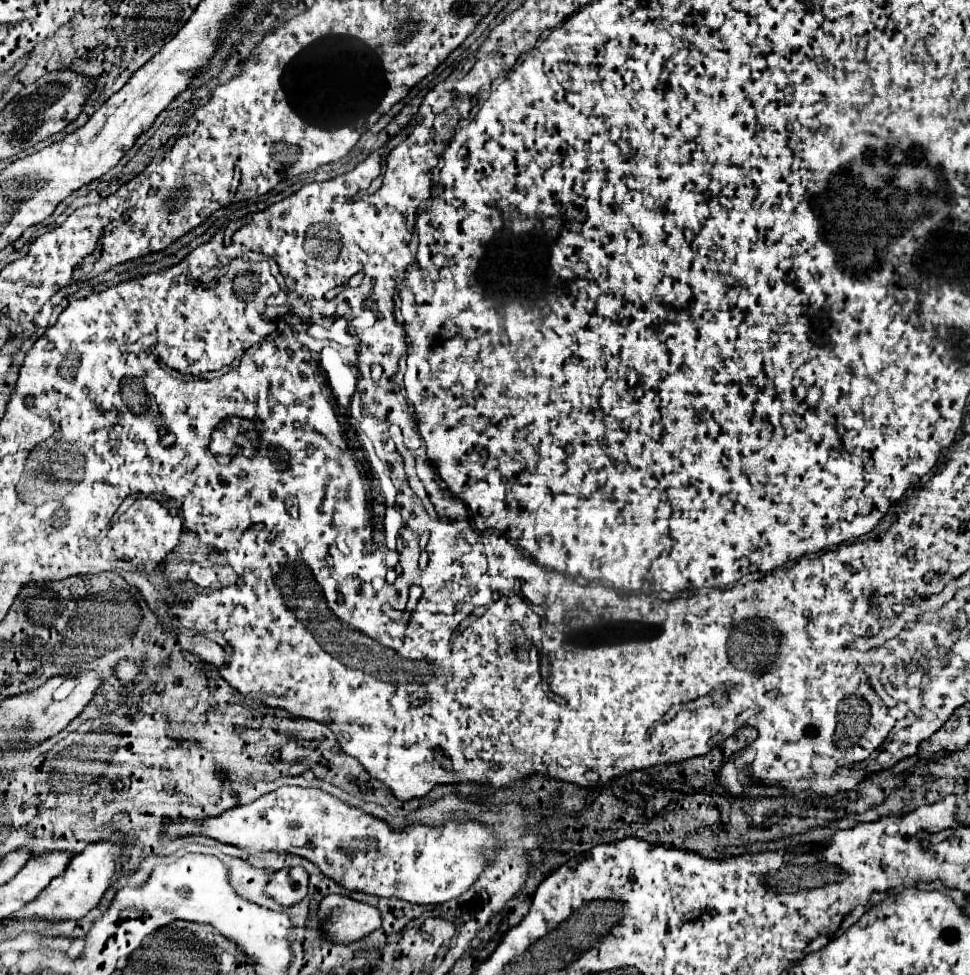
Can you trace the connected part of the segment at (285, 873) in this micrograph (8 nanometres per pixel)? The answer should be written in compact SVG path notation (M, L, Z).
M301 867L281 869L271 875L265 887L265 895L275 899L275 903L279 903L281 907L291 907L307 895L307 883L309 877Z

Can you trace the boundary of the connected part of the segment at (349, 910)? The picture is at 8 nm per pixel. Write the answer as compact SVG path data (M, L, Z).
M327 895L319 905L321 931L327 941L355 943L381 927L381 913L345 895Z

